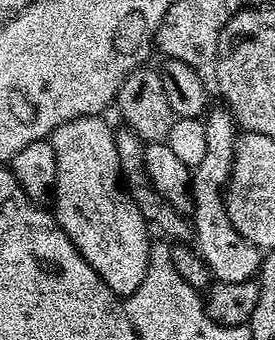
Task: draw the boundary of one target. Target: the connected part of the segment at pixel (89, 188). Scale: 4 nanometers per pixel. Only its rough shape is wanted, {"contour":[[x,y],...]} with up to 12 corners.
{"contour":[[103,116],[59,125],[54,216],[122,299],[153,238]]}

